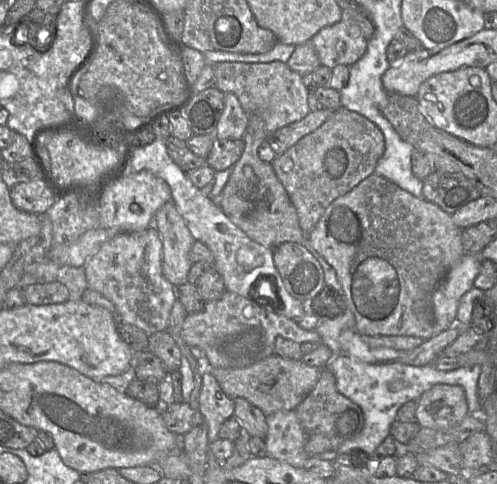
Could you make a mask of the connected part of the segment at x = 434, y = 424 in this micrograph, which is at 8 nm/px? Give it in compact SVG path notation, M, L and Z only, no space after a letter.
M436 384L418 399L415 420L423 428L448 430L459 425L468 414L463 387Z

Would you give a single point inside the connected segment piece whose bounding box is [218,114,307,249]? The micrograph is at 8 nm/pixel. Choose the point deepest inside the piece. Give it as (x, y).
(254, 199)

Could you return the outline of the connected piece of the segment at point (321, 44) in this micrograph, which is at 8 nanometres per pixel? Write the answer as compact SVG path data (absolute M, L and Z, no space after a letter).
M350 18L322 28L311 42L318 54L320 64L333 69L337 65L351 66L367 50L368 40L360 27Z

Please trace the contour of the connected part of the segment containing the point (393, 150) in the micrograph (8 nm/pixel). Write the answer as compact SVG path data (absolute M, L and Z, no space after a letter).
M371 99L365 103L360 100L364 107L368 107L380 118L380 129L385 137L385 152L378 161L374 174L385 177L394 182L400 188L408 191L417 198L423 198L423 181L416 178L412 172L411 156L414 147L403 141L394 130L390 122L381 112L381 102Z

